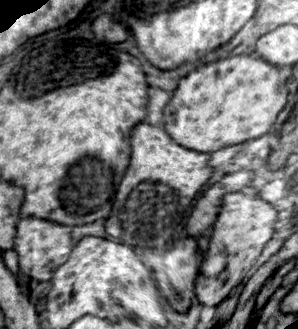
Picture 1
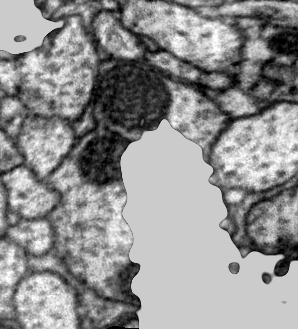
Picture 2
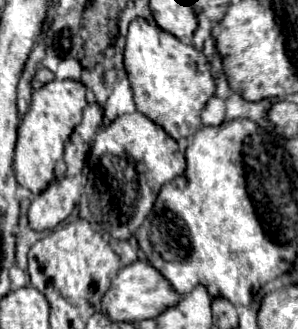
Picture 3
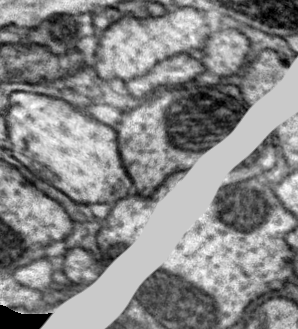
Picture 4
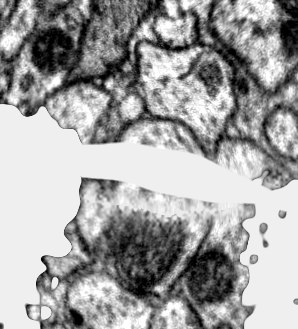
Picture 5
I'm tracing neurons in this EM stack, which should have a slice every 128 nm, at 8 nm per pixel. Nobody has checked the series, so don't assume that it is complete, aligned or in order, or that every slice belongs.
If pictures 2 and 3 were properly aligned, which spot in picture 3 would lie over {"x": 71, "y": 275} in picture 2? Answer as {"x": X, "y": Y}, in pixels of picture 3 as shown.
{"x": 266, "y": 294}

